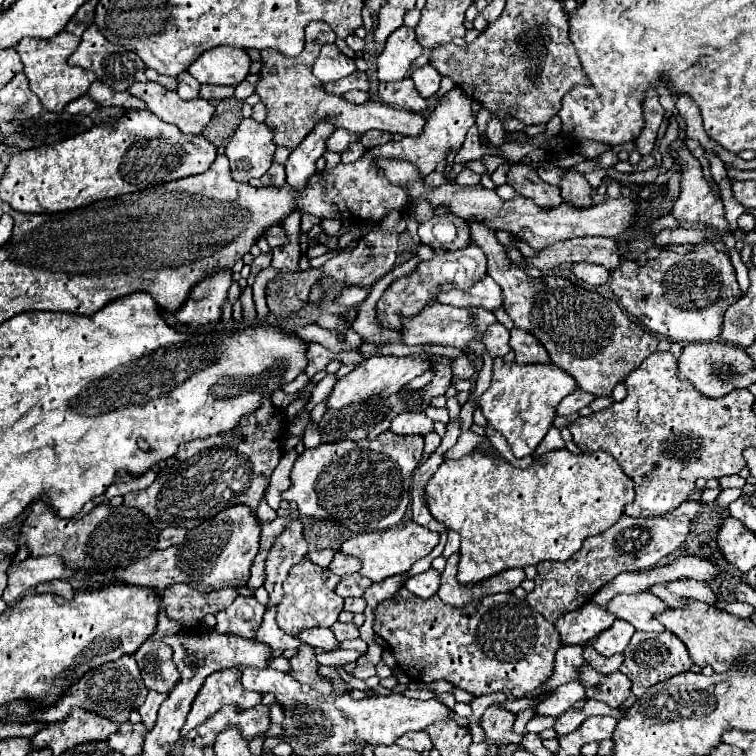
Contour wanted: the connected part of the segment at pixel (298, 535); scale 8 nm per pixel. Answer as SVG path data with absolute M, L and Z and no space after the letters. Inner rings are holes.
M300 520L288 524L288 528L276 538L268 560L266 560L266 580L264 588L268 590L266 610L276 606L282 600L282 582L288 576L288 570L306 556L306 540L302 536Z

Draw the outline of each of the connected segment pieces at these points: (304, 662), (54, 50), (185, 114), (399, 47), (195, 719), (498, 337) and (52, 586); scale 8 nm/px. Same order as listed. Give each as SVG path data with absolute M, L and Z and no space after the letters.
M300 646L296 656L288 658L290 662L290 676L294 676L298 682L308 684L320 694L330 694L332 692L332 682L328 678L320 676L318 672L318 662L316 662L316 652L310 646Z
M60 32L50 40L40 40L40 38L22 38L16 44L16 52L22 58L24 64L24 74L30 80L30 88L34 90L34 94L40 98L42 106L50 112L62 112L64 106L70 100L76 100L78 96L84 96L88 86L96 80L94 72L86 72L82 68L74 68L70 66L66 60L68 56L76 50L76 46L80 44L80 38L70 34L70 32Z
M138 82L128 92L146 102L146 110L160 120L170 122L184 134L200 134L214 114L214 106L204 98L182 100L176 92L166 90L156 82Z
M400 26L396 32L392 32L384 44L384 50L380 52L376 66L378 66L378 80L380 82L398 82L402 80L410 64L424 52L424 48L416 40L414 28Z
M228 668L214 672L206 678L202 684L202 690L192 702L192 710L186 718L186 724L182 726L180 734L192 732L192 728L198 728L206 718L210 718L214 712L218 712L224 706L236 706L236 708L252 708L262 700L258 692L248 692L240 684L240 670Z
M498 322L492 324L492 326L486 330L484 338L482 338L482 342L484 342L484 346L486 346L486 352L488 352L492 358L504 358L504 356L510 352L508 340L510 340L510 332L508 332L502 324L498 324Z
M50 580L50 582L46 582L46 584L38 584L36 586L36 592L38 594L58 594L58 596L62 596L62 598L66 598L66 600L70 600L70 598L74 598L74 588L72 588L72 584L70 582L64 582L64 580Z

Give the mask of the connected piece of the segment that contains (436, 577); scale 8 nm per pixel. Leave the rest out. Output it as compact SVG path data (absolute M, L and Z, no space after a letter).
M430 568L422 574L416 574L416 576L408 578L404 586L420 598L430 598L432 594L438 592L438 584L440 584L440 574L434 568Z

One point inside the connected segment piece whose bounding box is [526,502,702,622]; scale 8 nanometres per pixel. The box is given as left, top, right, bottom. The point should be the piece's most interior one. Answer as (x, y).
(632, 544)

